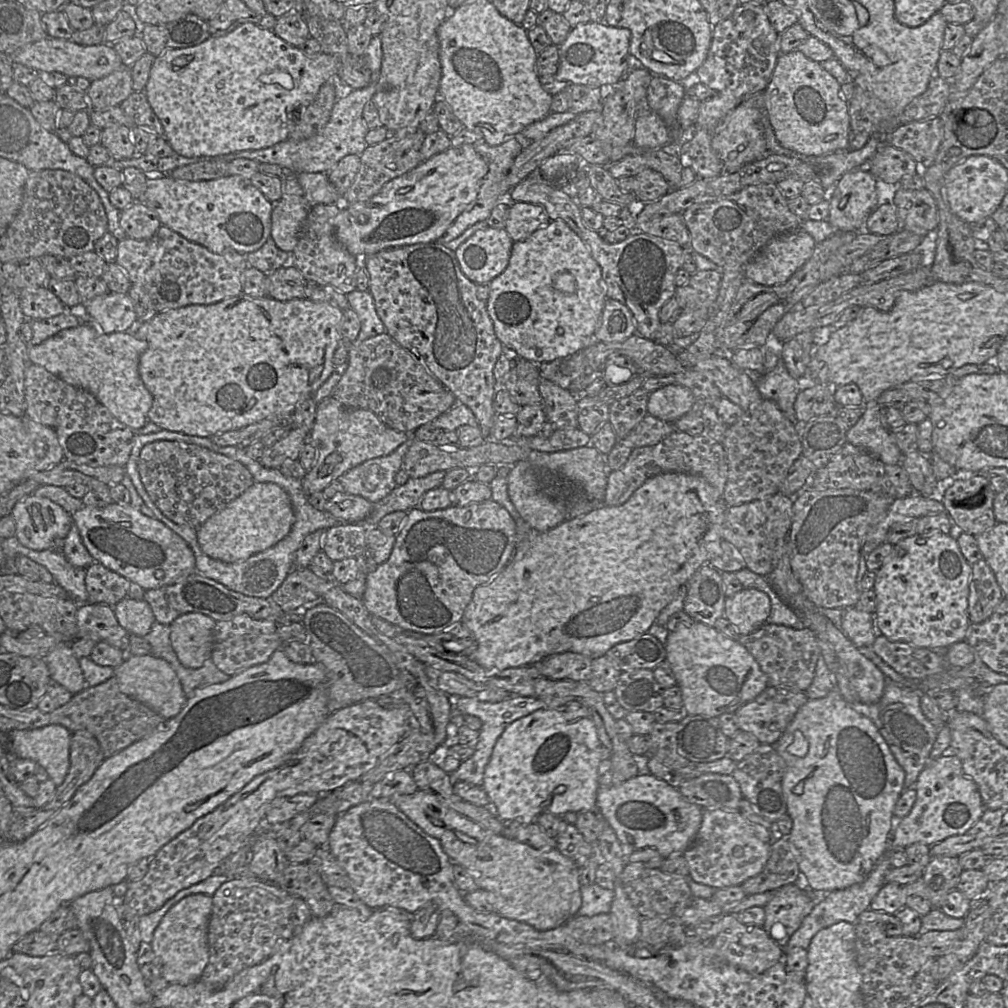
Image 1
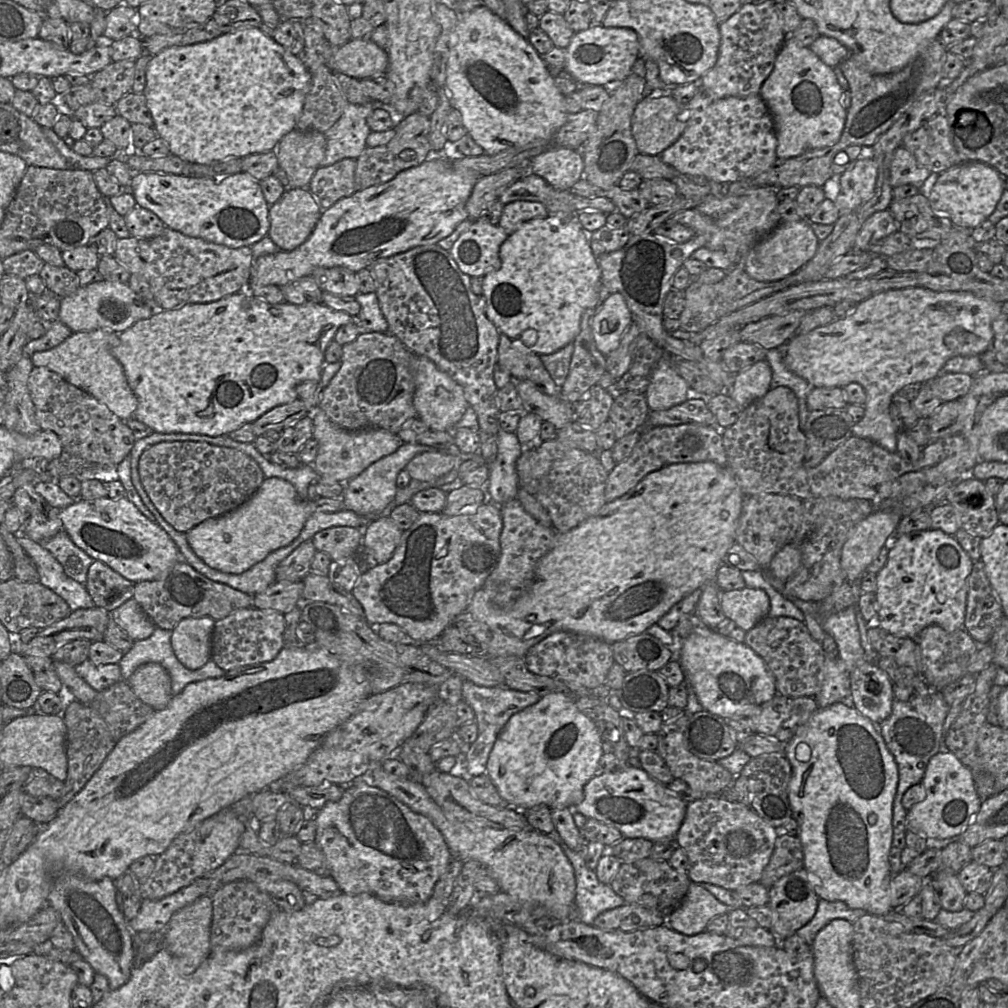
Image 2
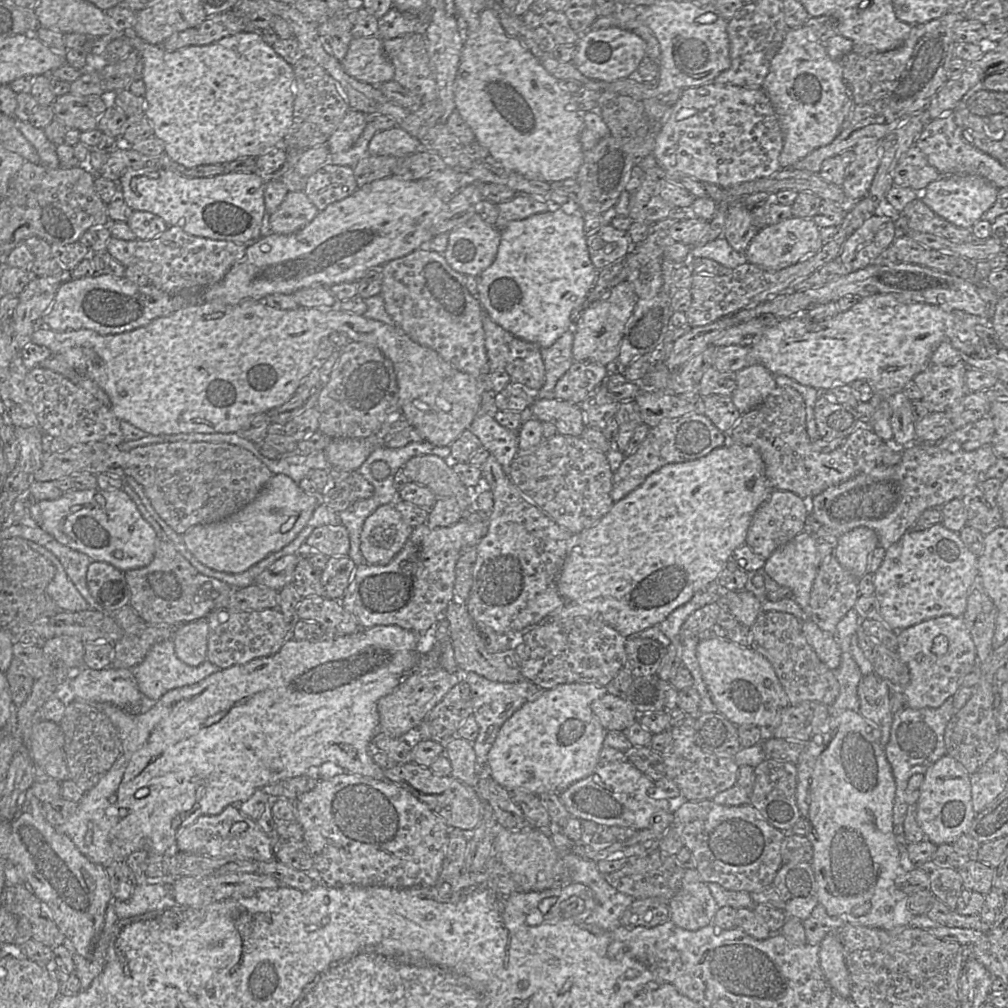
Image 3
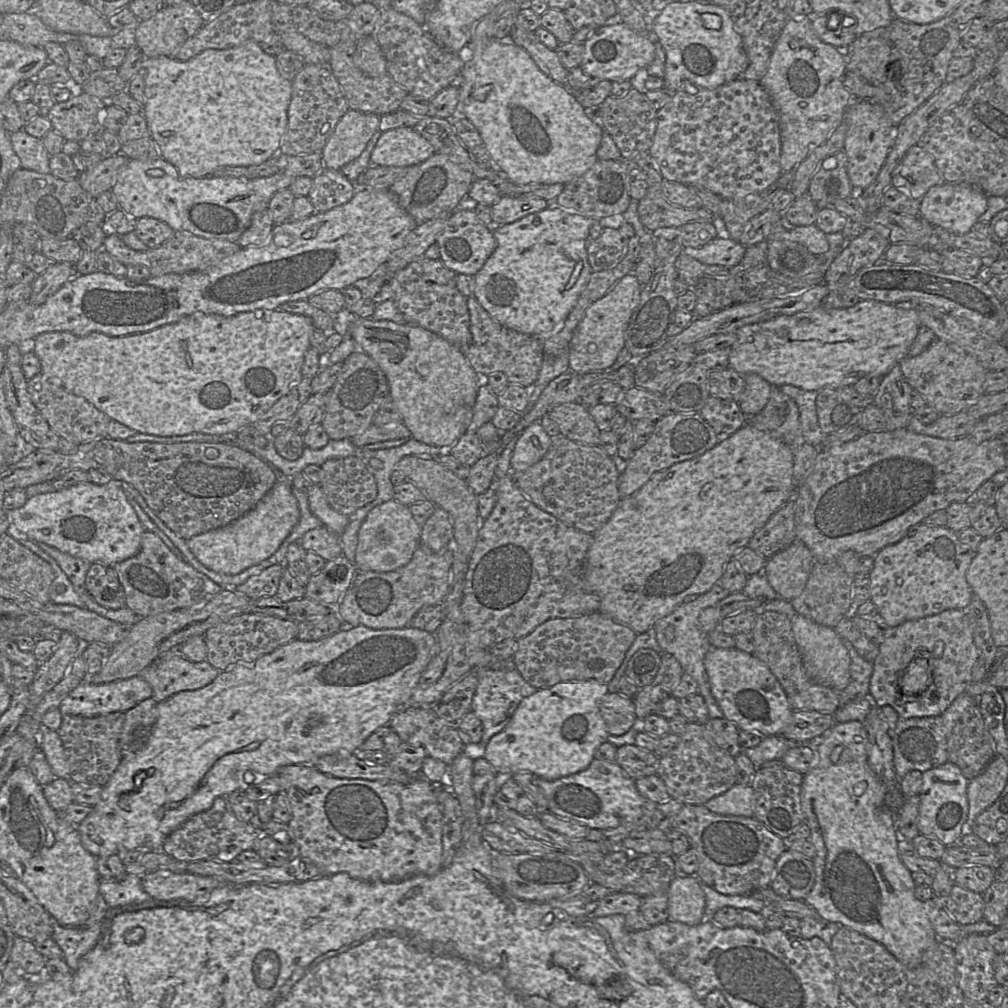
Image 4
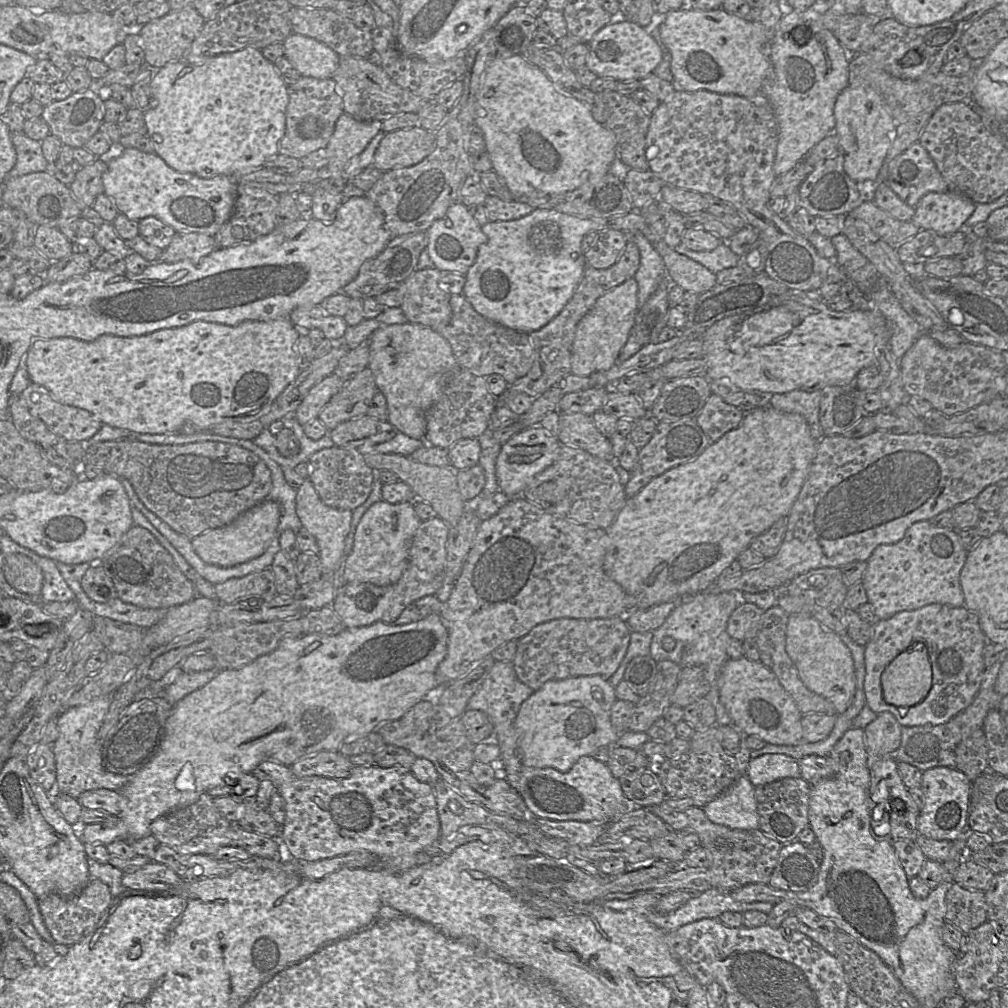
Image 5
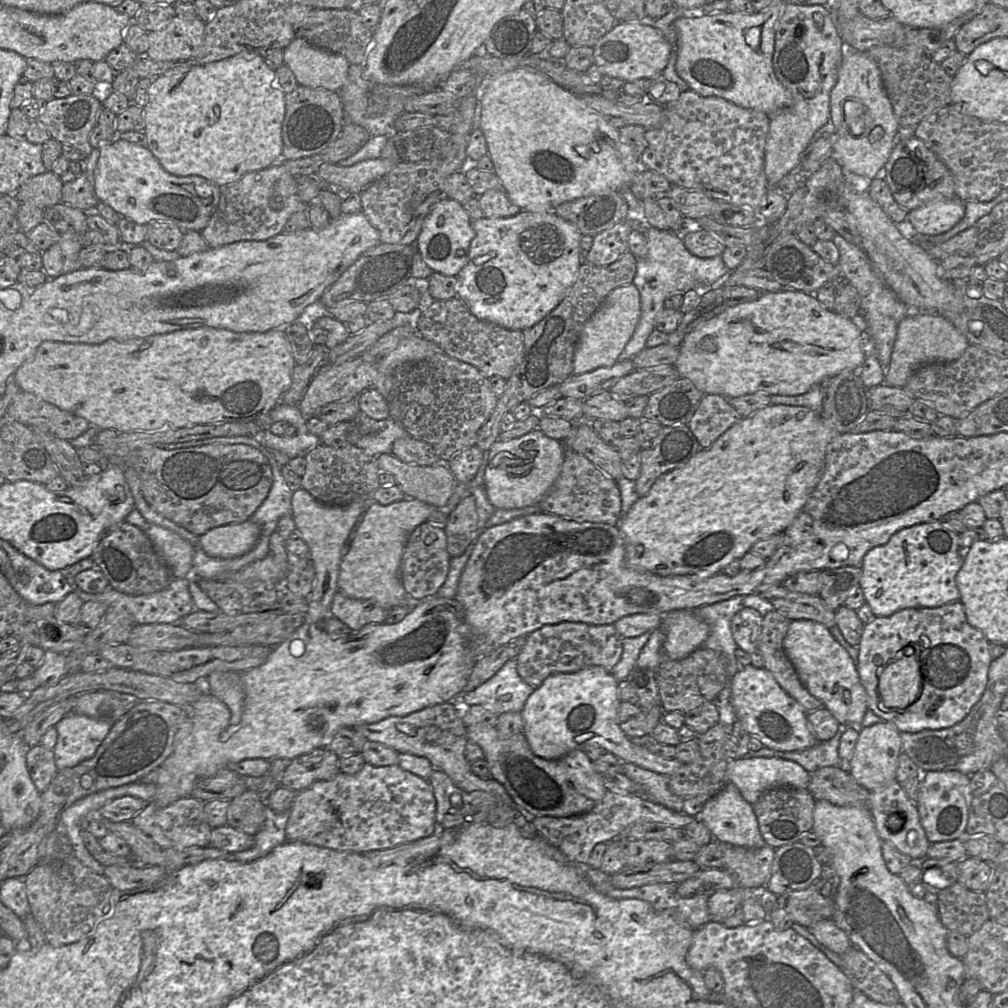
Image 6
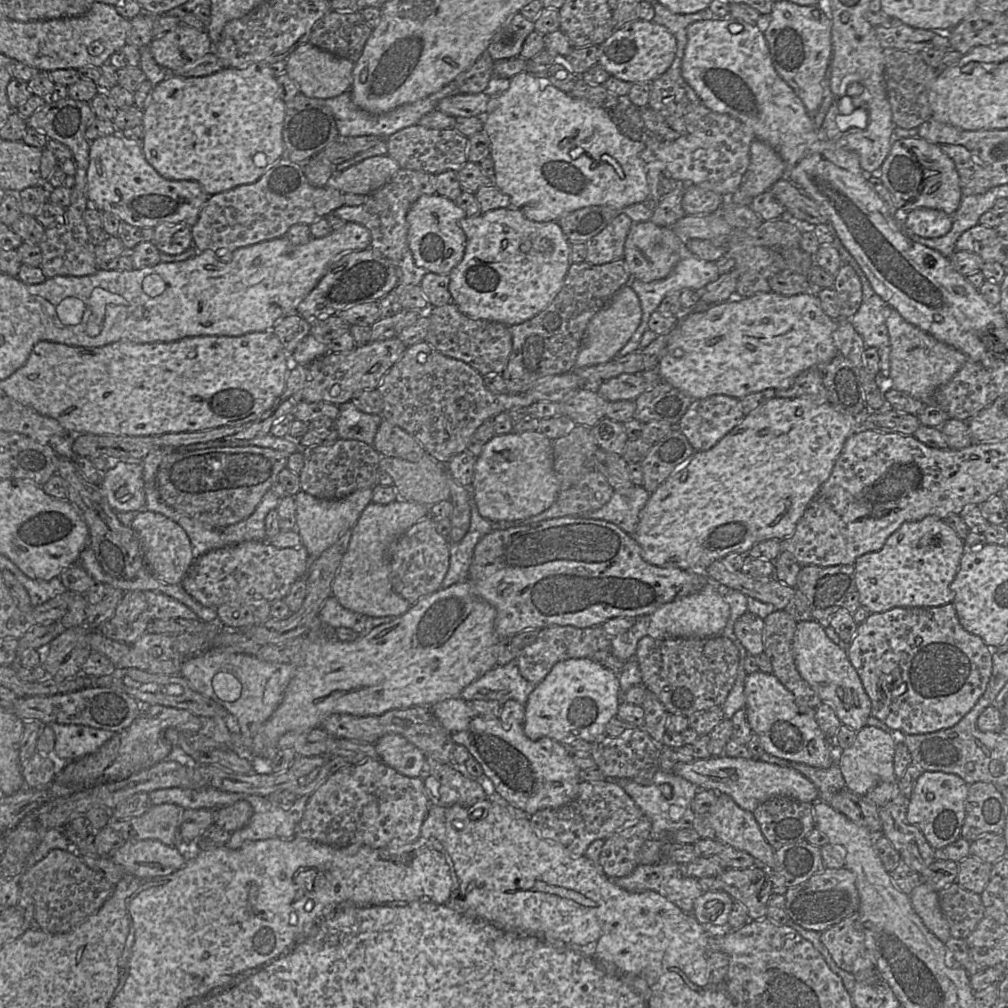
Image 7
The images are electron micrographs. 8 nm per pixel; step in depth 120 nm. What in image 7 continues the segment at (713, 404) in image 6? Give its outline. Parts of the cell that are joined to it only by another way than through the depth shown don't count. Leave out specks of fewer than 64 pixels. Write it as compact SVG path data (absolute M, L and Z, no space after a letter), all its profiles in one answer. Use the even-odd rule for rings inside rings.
M728 395L696 399L676 427L695 451L709 450L743 420L740 400Z

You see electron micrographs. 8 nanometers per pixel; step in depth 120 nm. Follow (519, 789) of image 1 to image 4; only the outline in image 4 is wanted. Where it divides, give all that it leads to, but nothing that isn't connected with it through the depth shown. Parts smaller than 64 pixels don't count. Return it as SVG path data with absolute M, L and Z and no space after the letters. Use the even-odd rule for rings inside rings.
M596 679L569 680L537 691L524 698L507 725L486 744L484 757L497 772L529 771L545 780L556 780L586 769L594 759L599 745L607 741L609 733L600 713L600 700L608 693L608 686Z

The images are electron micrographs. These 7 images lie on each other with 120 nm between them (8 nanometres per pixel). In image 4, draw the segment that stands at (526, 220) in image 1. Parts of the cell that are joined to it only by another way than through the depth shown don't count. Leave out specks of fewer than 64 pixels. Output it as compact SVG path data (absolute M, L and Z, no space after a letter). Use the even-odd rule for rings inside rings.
M502 195L499 202L491 206L492 222L499 225L512 223L544 210L547 204L547 200L539 197L520 198Z

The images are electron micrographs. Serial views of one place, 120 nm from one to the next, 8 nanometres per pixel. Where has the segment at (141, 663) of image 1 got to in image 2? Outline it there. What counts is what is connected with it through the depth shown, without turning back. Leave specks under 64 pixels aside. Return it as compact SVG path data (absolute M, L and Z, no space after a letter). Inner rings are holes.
M158 663L140 665L126 681L133 693L154 711L164 709L173 697L170 675Z

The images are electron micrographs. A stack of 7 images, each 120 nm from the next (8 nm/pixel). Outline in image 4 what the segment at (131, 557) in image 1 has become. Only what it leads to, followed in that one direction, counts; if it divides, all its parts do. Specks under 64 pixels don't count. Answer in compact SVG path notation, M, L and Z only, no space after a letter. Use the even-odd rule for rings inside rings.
M111 480L106 484L91 481L67 486L49 493L41 493L27 498L22 507L6 512L10 526L23 533L33 542L43 542L74 557L115 565L135 556L141 549L141 537L146 530L135 510L127 500L121 481Z

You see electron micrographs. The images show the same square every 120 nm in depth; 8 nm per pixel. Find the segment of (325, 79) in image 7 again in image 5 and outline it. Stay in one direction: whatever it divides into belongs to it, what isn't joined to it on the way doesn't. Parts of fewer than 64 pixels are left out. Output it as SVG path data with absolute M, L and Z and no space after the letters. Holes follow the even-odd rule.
M291 33L283 42L284 56L302 76L317 79L333 78L340 56L324 43Z

